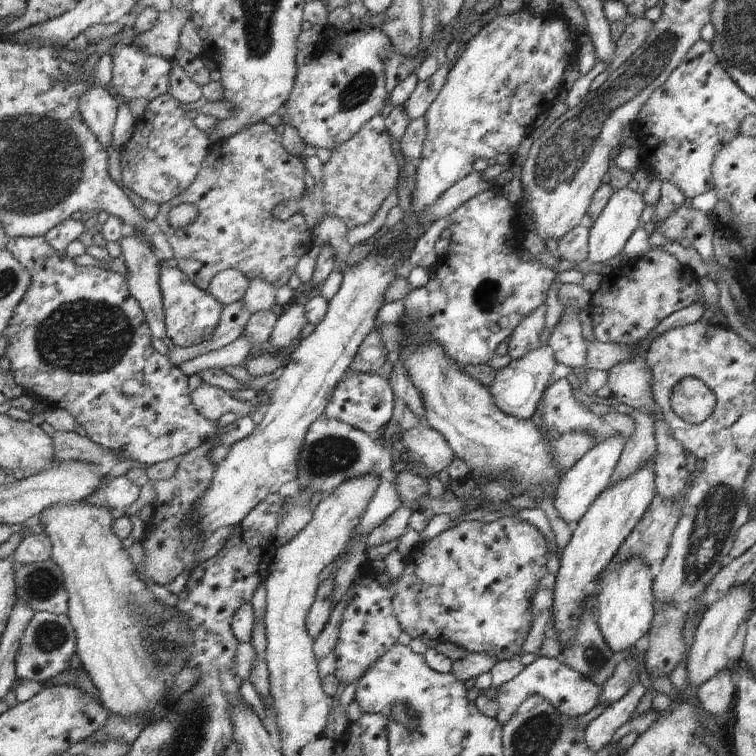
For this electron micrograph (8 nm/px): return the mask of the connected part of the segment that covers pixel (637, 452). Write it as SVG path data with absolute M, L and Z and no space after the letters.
M639 409L634 410L631 415L638 425L634 435L625 442L623 454L615 467L610 486L624 481L639 469L647 468L655 454L652 415Z

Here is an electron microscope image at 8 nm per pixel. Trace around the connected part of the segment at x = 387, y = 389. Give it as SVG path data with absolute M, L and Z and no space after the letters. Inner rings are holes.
M347 371L344 379L338 384L332 399L328 402L324 415L329 419L337 419L341 422L353 425L356 429L373 434L373 432L385 432L394 425L393 404L396 394L389 380L376 373L364 373L359 371Z

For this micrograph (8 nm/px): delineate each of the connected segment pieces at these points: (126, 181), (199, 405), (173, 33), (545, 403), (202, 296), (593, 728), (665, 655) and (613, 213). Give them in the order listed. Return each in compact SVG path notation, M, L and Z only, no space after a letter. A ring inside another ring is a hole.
M165 93L149 102L131 140L121 151L123 184L134 196L161 206L187 190L209 156L212 140L187 118L182 102Z
M205 383L192 391L190 398L195 408L210 422L217 422L227 413L249 417L251 412L260 408L256 400L236 400L228 391Z
M172 8L168 13L160 11L155 26L135 38L134 43L148 55L163 57L170 61L177 60L181 28L190 18L189 10Z
M567 378L559 379L547 387L540 402L541 412L547 430L556 430L560 435L570 432L584 432L596 438L598 444L609 438L610 426L589 410L573 394L573 385Z
M163 262L160 285L164 296L166 334L174 344L192 347L211 340L220 326L224 304L215 295L196 285L181 269L169 268Z
M637 682L620 701L609 705L601 716L598 716L593 722L589 723L589 726L586 726L587 744L595 752L609 746L617 731L631 721L639 702L645 696L645 692L647 692L645 686L641 682Z
M664 605L659 611L659 616L655 618L654 627L649 632L648 652L645 658L644 666L650 678L659 678L659 676L667 676L681 662L681 656L685 652L685 643L681 631L685 618L684 608L671 607Z
M634 185L614 191L603 214L590 229L590 245L588 246L588 258L590 262L601 262L601 264L603 264L623 252L625 244L631 240L631 236L633 236L635 230L639 228L639 222L641 222L645 205L644 196Z

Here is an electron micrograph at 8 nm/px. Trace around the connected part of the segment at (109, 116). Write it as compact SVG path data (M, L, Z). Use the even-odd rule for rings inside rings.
M109 87L90 88L79 101L79 110L105 148L113 147L113 131L120 99Z

